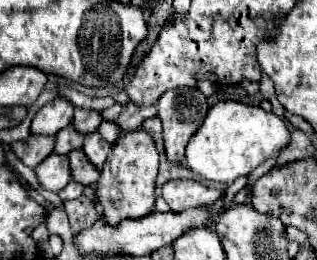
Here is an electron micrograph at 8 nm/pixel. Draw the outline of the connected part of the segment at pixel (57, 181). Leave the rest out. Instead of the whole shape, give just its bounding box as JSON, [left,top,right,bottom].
[36,153,72,193]

